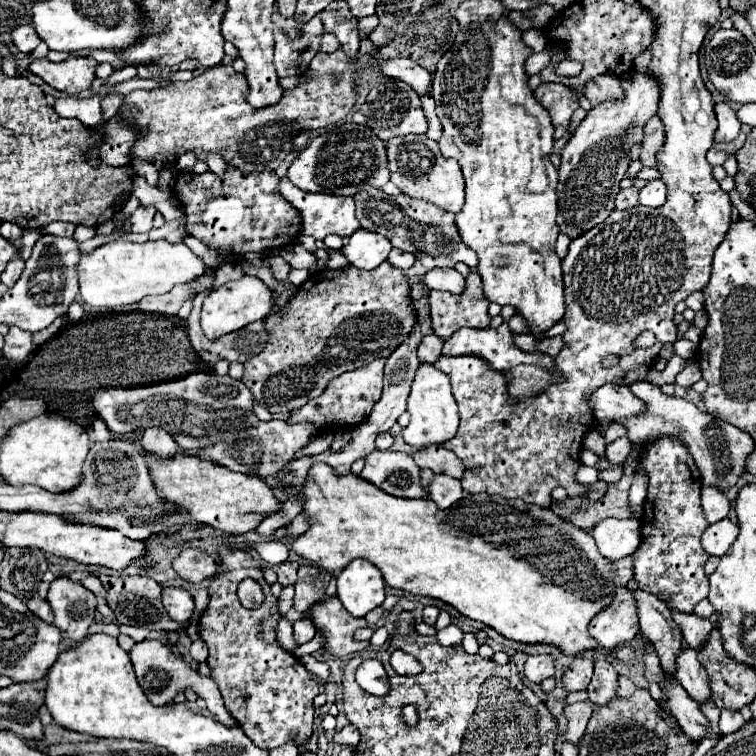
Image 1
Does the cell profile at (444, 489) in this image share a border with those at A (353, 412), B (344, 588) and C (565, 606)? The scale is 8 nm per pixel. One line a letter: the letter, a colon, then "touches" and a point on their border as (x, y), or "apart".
A: apart
B: apart
C: touches (444, 508)

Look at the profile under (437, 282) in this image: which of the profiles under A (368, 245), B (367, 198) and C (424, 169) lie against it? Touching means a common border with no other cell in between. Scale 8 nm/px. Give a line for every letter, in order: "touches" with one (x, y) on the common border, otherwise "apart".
A: apart
B: touches (441, 267)
C: apart

